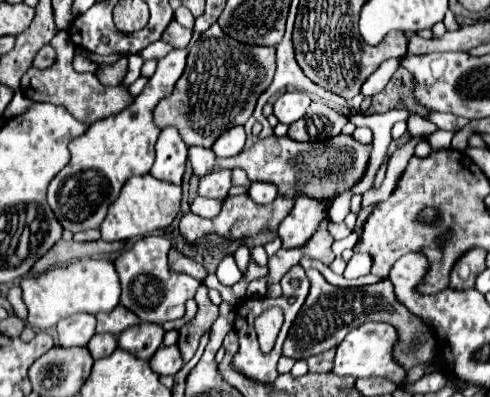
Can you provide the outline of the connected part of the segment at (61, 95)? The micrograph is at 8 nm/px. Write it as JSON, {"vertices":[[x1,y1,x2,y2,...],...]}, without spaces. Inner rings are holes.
{"vertices":[[59,32,53,40,51,40,51,46,55,48,57,52,57,62,47,68,47,70,39,70,39,68,29,68,27,70,27,76,21,78,21,92,33,100,33,102,51,102,51,104,57,104,57,106,63,106,67,108,77,120,85,122,85,124,93,124,101,118,107,118,111,114,117,114,121,110,125,110,129,106,129,102,133,102,133,98,129,96,127,88,123,86,113,86,113,88,107,88,103,86,95,74,77,74,71,66,71,58,69,54,75,52,75,46,73,42,69,40,67,32]]}

